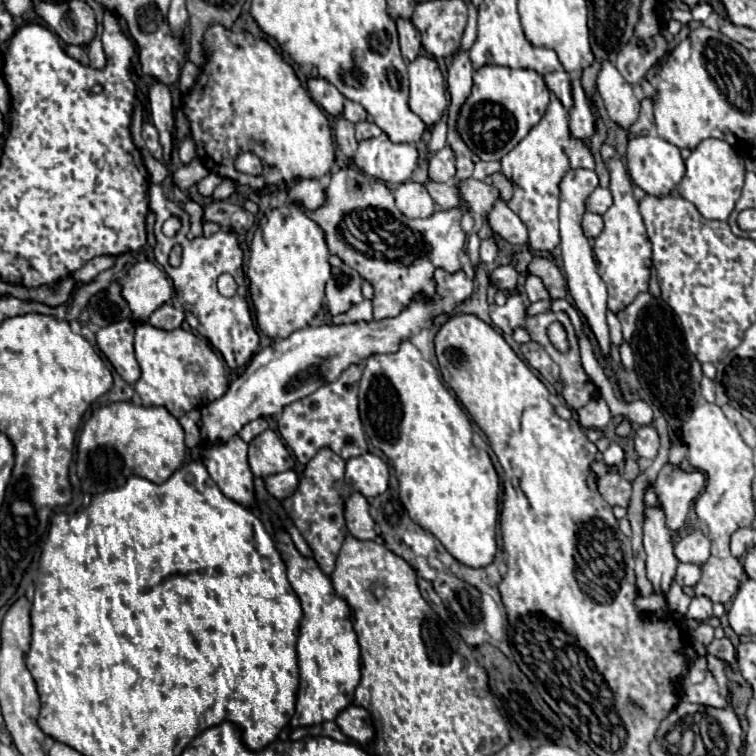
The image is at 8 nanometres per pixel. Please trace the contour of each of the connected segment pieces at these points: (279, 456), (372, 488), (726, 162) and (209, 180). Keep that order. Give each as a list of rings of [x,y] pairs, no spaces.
[[[265,430],[249,442],[248,463],[253,476],[267,478],[271,474],[291,470],[295,466],[295,456],[273,430]]]
[[[367,452],[363,456],[347,460],[345,480],[347,480],[347,484],[351,482],[353,490],[361,492],[365,498],[379,496],[387,490],[389,468],[379,456]]]
[[[709,138],[709,140],[703,140],[691,152],[691,156],[685,160],[685,166],[687,166],[687,172],[677,186],[679,194],[691,200],[695,208],[701,212],[701,216],[709,220],[727,220],[743,190],[743,180],[745,180],[743,158],[727,142]]]
[[[209,174],[207,178],[203,178],[199,184],[197,184],[197,190],[199,190],[199,194],[203,196],[203,198],[211,198],[211,194],[213,194],[213,190],[221,184],[221,176],[217,176],[217,174]]]

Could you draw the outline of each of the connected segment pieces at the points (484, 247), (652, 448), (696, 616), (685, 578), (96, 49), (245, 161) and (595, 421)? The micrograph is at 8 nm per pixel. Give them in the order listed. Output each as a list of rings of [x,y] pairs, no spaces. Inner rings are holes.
[[[489,238],[489,240],[483,240],[481,242],[481,248],[479,248],[479,256],[481,256],[481,262],[483,264],[493,264],[493,260],[495,260],[495,256],[497,256],[497,244],[493,242],[493,238]]]
[[[641,426],[633,438],[633,454],[637,460],[653,460],[657,456],[659,436],[653,426]]]
[[[695,596],[685,618],[687,618],[687,620],[697,620],[697,622],[707,622],[707,620],[713,616],[711,608],[713,608],[713,602],[711,602],[709,598],[705,598],[705,596],[697,598],[697,596]]]
[[[679,564],[677,568],[677,584],[681,588],[693,588],[697,584],[697,580],[701,578],[701,568],[695,566],[695,564]]]
[[[89,42],[89,60],[91,60],[93,68],[97,68],[97,70],[105,68],[107,56],[103,52],[103,44],[101,42]]]
[[[243,152],[235,160],[235,168],[239,172],[251,174],[251,176],[259,176],[261,174],[261,160],[253,152]]]
[[[595,398],[577,412],[577,418],[579,418],[579,424],[587,430],[591,430],[591,428],[603,430],[607,426],[607,422],[611,420],[611,414],[609,414],[609,408],[603,402],[603,398]]]

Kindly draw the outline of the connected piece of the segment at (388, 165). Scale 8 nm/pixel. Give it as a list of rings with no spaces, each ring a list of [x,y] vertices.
[[[381,134],[359,142],[353,162],[373,178],[401,184],[417,168],[417,150],[415,144],[393,144],[387,134]]]

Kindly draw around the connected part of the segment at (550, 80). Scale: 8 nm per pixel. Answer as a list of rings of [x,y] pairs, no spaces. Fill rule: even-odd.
[[[565,70],[547,74],[545,76],[545,84],[561,100],[561,104],[565,108],[571,108],[571,104],[573,104],[573,98],[571,98],[571,76]]]

